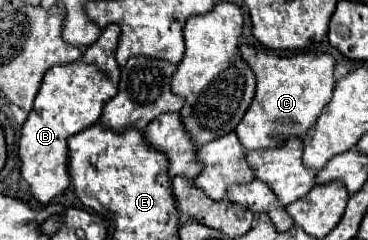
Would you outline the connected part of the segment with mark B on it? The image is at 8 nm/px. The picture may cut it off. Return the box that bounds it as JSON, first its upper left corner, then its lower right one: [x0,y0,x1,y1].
[20,24,120,206]

